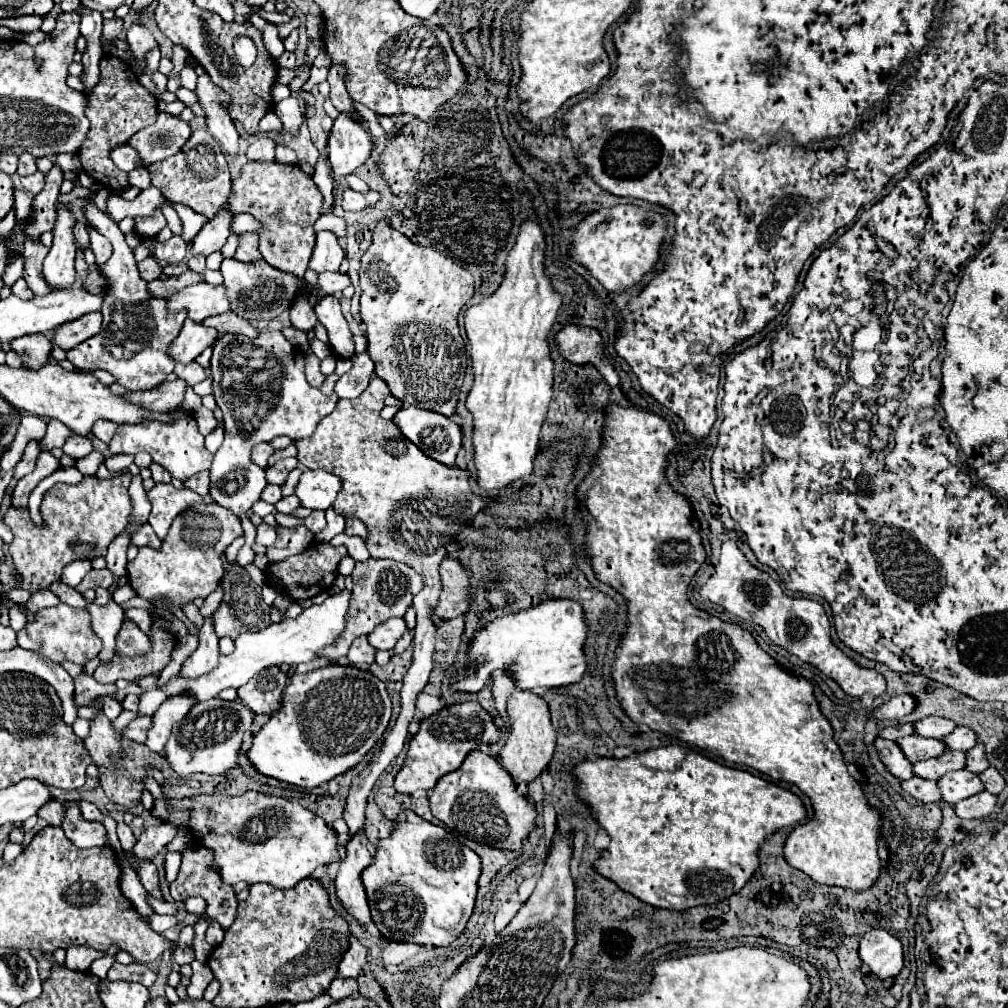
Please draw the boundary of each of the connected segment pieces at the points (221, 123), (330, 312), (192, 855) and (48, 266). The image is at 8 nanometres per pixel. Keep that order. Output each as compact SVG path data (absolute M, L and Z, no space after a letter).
M208 75L198 77L198 103L206 113L206 127L208 131L220 141L224 149L230 149L230 155L238 151L238 133L234 121L228 115L228 107L232 105L232 97L224 93L218 85L210 81Z
M326 297L314 305L314 313L318 321L328 331L328 343L336 357L351 358L355 354L355 346L348 331L348 323L340 311L340 301Z
M190 847L182 853L182 867L180 867L180 873L178 873L178 879L170 885L170 895L174 901L186 901L188 897L194 897L194 895L200 895L206 903L208 903L208 917L220 917L220 925L224 931L230 929L234 917L236 917L236 895L234 895L234 889L232 885L226 885L222 883L220 875L210 869L210 861L212 861L212 853L204 847Z
M58 209L58 221L54 225L54 243L44 259L44 279L52 291L68 289L76 281L74 271L74 215L66 209Z

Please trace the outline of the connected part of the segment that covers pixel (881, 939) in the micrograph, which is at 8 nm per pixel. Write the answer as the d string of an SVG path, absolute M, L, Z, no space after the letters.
M872 929L864 933L858 955L870 973L880 979L896 977L902 969L902 943L884 929Z

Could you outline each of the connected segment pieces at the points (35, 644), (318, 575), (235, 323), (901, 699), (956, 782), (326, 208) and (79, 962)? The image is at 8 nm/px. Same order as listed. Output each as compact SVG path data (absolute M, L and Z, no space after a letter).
M58 603L56 607L40 609L34 621L26 623L18 631L18 645L36 653L46 655L48 659L60 663L64 659L86 665L94 655L100 653L100 639L90 629L90 615L86 609L74 609L70 605Z
M314 541L302 553L284 559L284 565L276 565L276 585L280 585L280 589L284 589L284 593L288 597L292 597L294 601L310 599L310 597L318 595L320 591L326 591L326 589L332 587L332 583L336 579L336 563L340 563L344 557L346 557L346 547L344 545L334 547L330 543Z
M232 311L220 313L220 315L216 315L216 317L208 317L208 319L202 321L202 325L208 325L208 327L216 329L216 331L218 331L216 339L220 339L222 335L228 335L228 333L232 333L232 335L246 335L248 339L258 337L258 329L254 329L248 321L240 319L240 317L238 317L236 313L232 313Z
M898 695L898 697L892 697L890 701L886 701L884 705L880 705L876 709L876 717L896 721L896 719L902 719L902 717L910 715L914 707L916 707L916 703L910 695Z
M966 769L946 773L944 777L938 779L942 801L956 805L962 799L968 799L980 791L984 791L984 785L976 773L970 773Z
M324 157L318 159L318 165L316 165L316 173L312 175L314 183L318 185L322 197L324 197L324 205L322 205L322 215L328 215L332 213L332 207L334 207L334 195L332 195L332 177L330 177L330 169L328 169L328 163Z
M74 945L66 951L66 967L72 969L72 971L88 971L90 963L98 957L104 957L106 953L98 953L94 949L88 949L88 947L80 947L80 945Z

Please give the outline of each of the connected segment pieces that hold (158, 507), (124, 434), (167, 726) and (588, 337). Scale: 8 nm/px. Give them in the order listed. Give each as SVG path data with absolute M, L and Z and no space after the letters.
M156 483L152 487L152 513L148 523L152 525L154 533L164 539L168 533L170 523L174 521L174 517L178 513L182 513L184 509L192 507L194 503L204 503L204 497L198 497L196 493L188 491L188 489L176 489L170 483Z
M180 413L174 423L158 423L158 421L148 421L140 425L120 425L108 443L110 451L116 453L130 453L136 455L140 451L146 451L152 455L156 463L160 463L164 469L172 473L172 477L186 481L188 477L208 471L212 465L212 453L204 447L204 435L200 435L196 419L188 413Z
M176 695L166 699L160 709L156 709L156 713L152 715L152 729L148 729L148 737L146 737L146 747L154 753L162 753L172 727L176 723L180 723L186 713L190 711L190 707L196 703L196 699L192 699L190 695Z
M566 325L554 335L554 343L566 361L574 365L594 365L610 389L618 383L618 373L604 357L602 337L596 329Z

